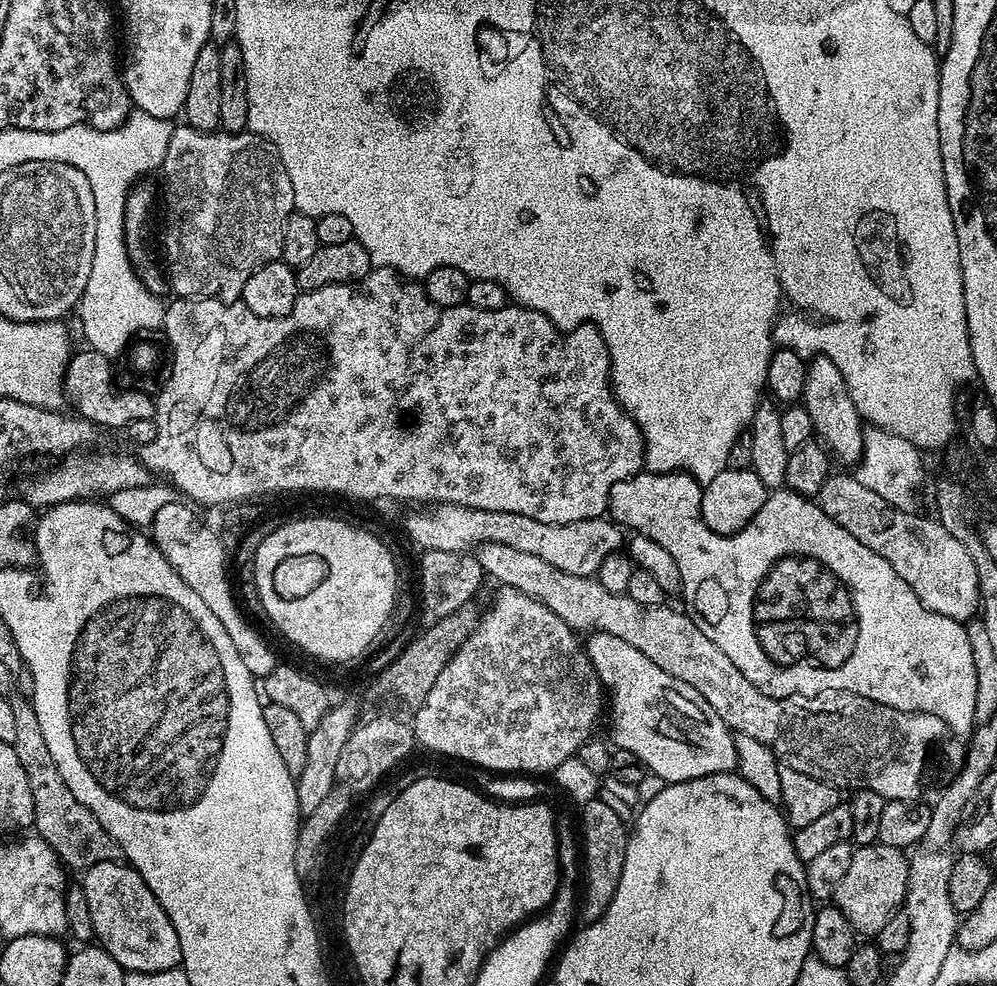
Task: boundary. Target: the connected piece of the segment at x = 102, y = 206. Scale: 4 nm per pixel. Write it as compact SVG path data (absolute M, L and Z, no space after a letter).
M136 110L129 115L121 128L99 132L96 128L89 128L86 124L70 126L66 130L54 130L47 133L48 152L46 159L50 162L66 162L82 174L86 174L90 190L94 190L94 210L95 222L94 230L94 262L90 266L90 278L86 278L86 290L80 296L78 313L80 312L80 324L84 327L84 336L88 339L87 347L93 352L101 352L103 356L116 358L116 355L123 353L131 345L134 338L141 334L151 333L159 329L164 322L165 305L161 297L155 296L142 283L139 276L131 267L116 268L116 244L118 248L118 238L124 234L125 206L128 193L136 187L138 181L147 172L152 172L161 167L164 163L166 146L168 141L162 131L162 121L154 118L150 114Z

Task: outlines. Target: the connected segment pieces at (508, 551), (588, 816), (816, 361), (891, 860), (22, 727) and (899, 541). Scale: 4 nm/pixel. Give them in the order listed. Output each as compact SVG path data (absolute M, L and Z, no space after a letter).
M481 544L475 553L480 565L484 567L485 573L489 577L492 576L497 581L497 585L513 588L522 594L526 594L530 598L534 598L538 602L542 602L554 610L554 614L558 614L558 618L562 618L562 622L566 622L573 630L579 630L584 634L591 633L593 630L597 632L605 632L606 634L614 634L614 638L622 638L622 642L630 642L630 646L634 646L638 650L642 650L642 654L646 654L646 658L650 658L650 662L662 666L662 670L666 670L666 674L670 674L674 678L678 678L682 682L686 682L686 686L694 686L694 690L698 690L698 694L702 694L702 698L711 706L718 714L718 718L722 718L722 722L732 729L733 733L741 732L742 734L750 734L750 738L758 738L758 742L762 742L762 746L766 746L776 755L777 760L785 768L793 768L798 770L798 774L810 774L810 778L818 778L822 782L832 784L838 790L855 790L865 788L866 790L874 790L874 794L882 794L885 801L890 800L920 800L920 775L924 772L924 763L928 760L928 751L932 748L935 740L940 740L946 736L946 729L942 718L938 718L934 714L926 714L925 712L907 712L906 710L898 710L894 706L886 706L882 702L874 702L870 698L862 698L853 692L819 692L817 696L798 696L793 699L791 696L782 698L774 698L773 696L764 696L750 682L746 682L746 678L742 678L742 672L738 670L738 666L734 666L734 662L730 662L730 658L726 658L726 654L722 654L722 650L718 650L718 646L714 646L714 642L710 642L710 638L706 638L706 634L702 634L702 630L694 621L691 615L675 612L669 606L661 606L659 608L647 608L638 602L634 602L626 594L610 594L610 590L606 590L606 586L602 586L593 577L575 576L574 574L566 574L566 570L558 570L558 566L550 566L550 562L545 562L543 558L538 558L534 554L525 554L522 550L514 550L514 546L506 546L505 544Z
M599 798L583 805L584 812L578 816L578 832L582 837L582 906L584 902L584 920L597 920L610 906L614 890L618 890L618 878L622 878L624 855L628 845L629 829L622 818L606 806Z
M811 357L802 407L814 422L814 433L819 443L823 444L835 459L837 456L844 464L857 465L863 454L863 436L866 428L850 398L850 390L846 390L846 378L842 378L842 370L838 370L838 366L830 362L830 358Z
M879 842L855 849L849 869L837 884L834 906L846 914L850 926L861 937L879 937L882 926L886 926L908 899L908 861L909 857L901 849Z
M31 699L19 701L16 722L16 741L11 745L18 754L18 762L22 762L22 770L26 770L26 782L30 782L30 798L34 798L32 822L35 831L60 855L60 863L69 869L83 870L98 862L120 860L122 853L118 842L114 842L114 838L106 834L102 822L98 822L98 818L94 818L94 814L90 814L90 810L86 810L86 806L82 806L82 802L78 802L78 798L70 794L70 786L62 782L62 774L58 774L58 766L54 766L54 758L46 746L42 726L38 726Z
M852 474L828 475L820 491L818 503L827 516L838 522L838 526L842 526L842 530L850 530L850 534L854 534L854 538L858 538L862 546L870 546L874 554L886 558L886 562L894 566L894 574L898 574L902 582L911 586L914 594L918 594L918 602L922 602L926 610L934 610L934 614L942 614L946 618L954 618L961 622L971 621L975 617L972 615L975 612L977 615L981 611L980 579L972 557L972 548L963 544L958 538L954 538L954 534L950 534L950 530L946 530L946 526L942 526L939 519L931 515L930 517L915 516L915 511L894 507L882 498L881 494L874 493L870 488L862 485Z

